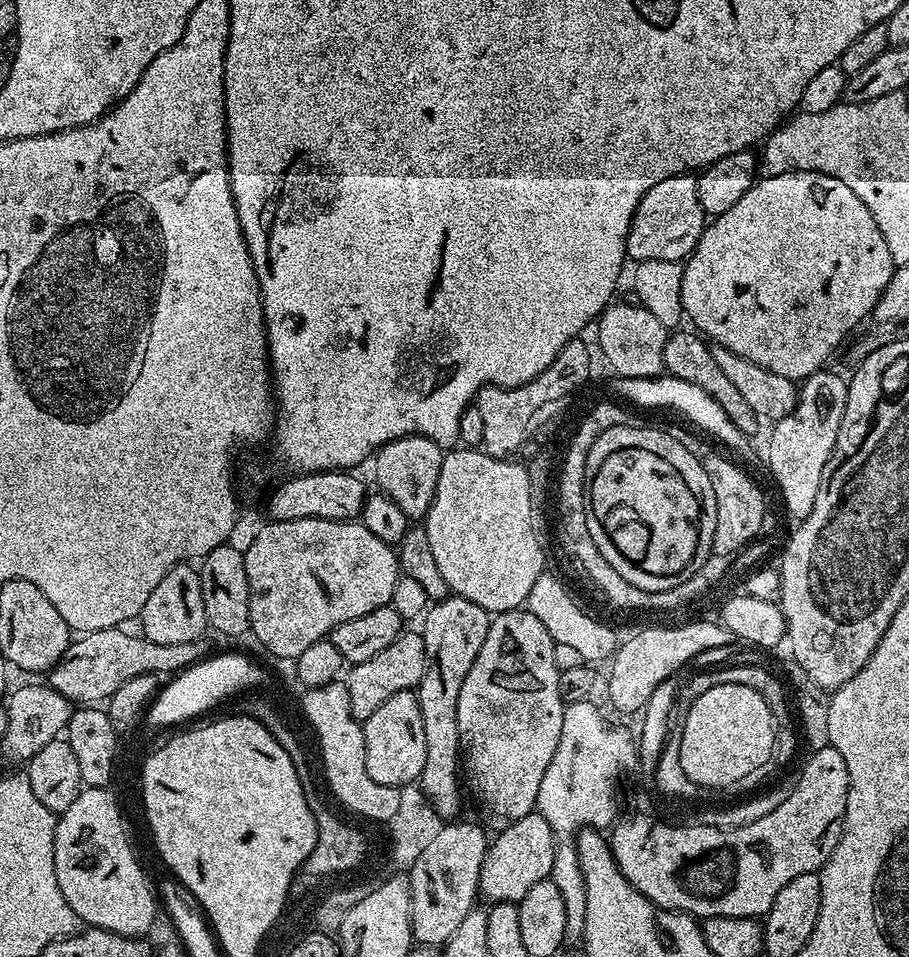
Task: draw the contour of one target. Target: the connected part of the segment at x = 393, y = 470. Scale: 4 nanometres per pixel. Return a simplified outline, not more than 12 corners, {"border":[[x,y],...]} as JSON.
{"border":[[403,436],[374,456],[375,487],[409,521],[436,497],[445,449]]}

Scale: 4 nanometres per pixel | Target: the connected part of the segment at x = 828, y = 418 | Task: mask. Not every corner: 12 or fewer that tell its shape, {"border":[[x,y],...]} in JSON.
{"border":[[821,370],[771,425],[768,468],[784,508],[814,510],[848,380]]}

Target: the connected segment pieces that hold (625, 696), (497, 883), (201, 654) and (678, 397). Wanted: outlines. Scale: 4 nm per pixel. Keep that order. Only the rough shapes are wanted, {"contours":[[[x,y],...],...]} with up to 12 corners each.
{"contours":[[[723,624],[644,628],[617,651],[611,702],[641,711],[692,652],[724,648]],[[533,810],[491,837],[479,895],[510,904],[549,879],[554,834]],[[123,627],[73,639],[47,683],[96,706],[142,674],[176,674],[203,639],[162,646]],[[667,374],[616,376],[633,407],[668,408],[730,448],[748,440],[710,394]]]}

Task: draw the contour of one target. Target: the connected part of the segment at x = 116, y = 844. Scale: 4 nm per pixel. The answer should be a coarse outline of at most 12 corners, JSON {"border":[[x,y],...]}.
{"border":[[81,787],[54,834],[85,925],[147,937],[158,896],[111,787]]}

